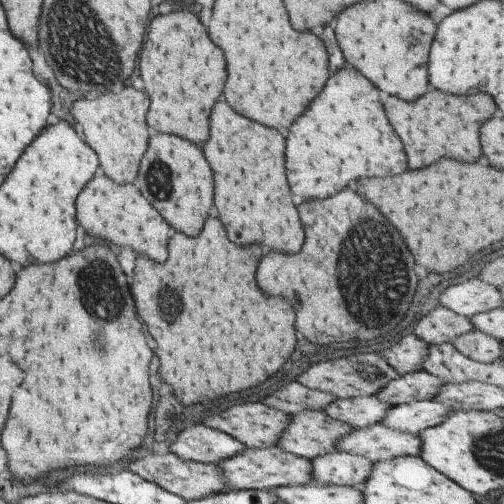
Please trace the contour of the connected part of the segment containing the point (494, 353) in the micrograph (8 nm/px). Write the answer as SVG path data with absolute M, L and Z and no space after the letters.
M480 331L460 335L452 344L468 358L481 363L492 363L503 358L503 344Z

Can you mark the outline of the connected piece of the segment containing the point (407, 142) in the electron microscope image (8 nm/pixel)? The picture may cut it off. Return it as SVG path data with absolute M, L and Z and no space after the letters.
M428 86L430 92L416 102L404 102L400 98L388 98L384 102L386 116L400 136L406 154L408 154L408 166L412 170L430 166L438 162L440 158L454 158L460 162L476 162L482 156L480 150L480 138L478 132L486 120L492 118L496 104L486 94L476 96L464 96L458 98L454 104L454 96L442 94Z

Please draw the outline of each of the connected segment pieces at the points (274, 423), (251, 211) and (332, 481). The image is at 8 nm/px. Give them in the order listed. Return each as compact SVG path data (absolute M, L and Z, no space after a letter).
M261 402L232 406L230 410L226 410L222 414L206 418L203 424L237 438L248 449L265 449L278 446L282 433L285 428L288 428L290 420L291 415L288 413Z
M218 102L210 116L210 140L204 146L204 156L214 172L214 204L218 208L218 218L224 224L228 238L234 244L266 244L278 252L300 252L304 244L304 228L298 218L298 210L292 204L292 194L286 182L284 168L284 138L280 132L260 126L240 114L236 114L228 104Z
M334 451L311 459L313 480L322 485L360 487L370 476L375 461L367 456Z

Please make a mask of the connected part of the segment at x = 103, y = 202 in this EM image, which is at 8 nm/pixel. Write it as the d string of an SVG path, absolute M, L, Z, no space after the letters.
M106 175L90 180L76 200L76 216L90 236L98 236L118 246L130 246L134 252L148 256L154 262L164 262L164 258L168 258L170 226L132 184L118 186Z

